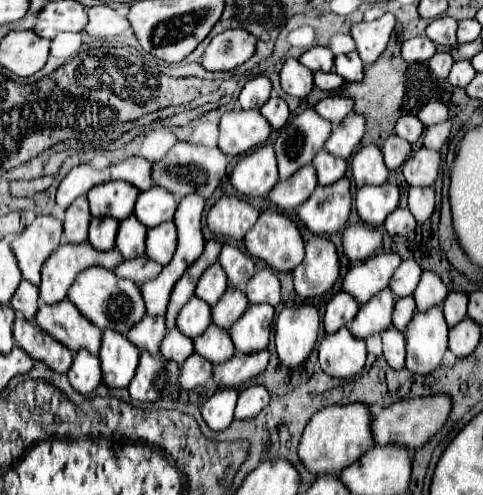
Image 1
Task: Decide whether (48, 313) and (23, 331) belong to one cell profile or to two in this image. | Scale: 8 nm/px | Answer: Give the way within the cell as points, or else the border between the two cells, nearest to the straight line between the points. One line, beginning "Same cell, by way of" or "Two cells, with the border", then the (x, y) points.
Two cells, with the border (33, 322), (43, 332), (46, 332), (49, 336), (55, 338), (57, 342), (72, 350), (74, 355)

